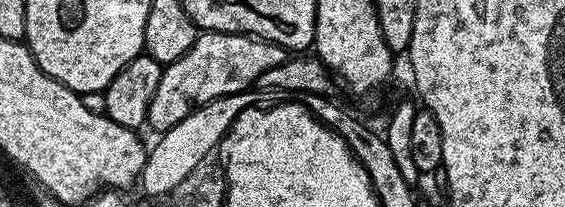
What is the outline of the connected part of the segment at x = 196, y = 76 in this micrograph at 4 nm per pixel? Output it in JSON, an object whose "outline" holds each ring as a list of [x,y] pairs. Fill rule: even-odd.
{"outline":[[[199,32],[190,50],[183,57],[163,68],[160,75],[160,87],[156,87],[156,95],[152,95],[152,103],[148,107],[146,125],[154,128],[155,134],[164,134],[172,127],[176,127],[180,119],[192,115],[192,111],[216,99],[227,97],[230,93],[246,93],[249,85],[253,86],[258,82],[260,75],[264,75],[264,71],[272,71],[272,67],[282,65],[286,60],[288,60],[287,50],[270,41],[260,41],[257,37],[251,37],[245,33]]]}

